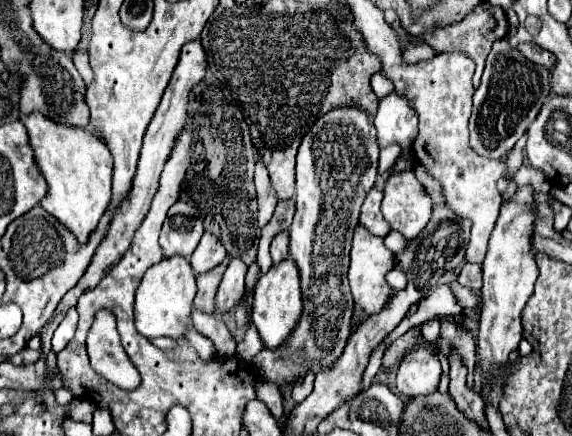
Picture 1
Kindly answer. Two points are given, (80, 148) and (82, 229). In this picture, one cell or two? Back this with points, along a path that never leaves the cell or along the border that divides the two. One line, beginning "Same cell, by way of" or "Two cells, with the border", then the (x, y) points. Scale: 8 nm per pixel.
Same cell, by way of (81, 189)

